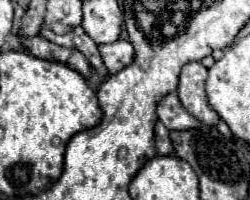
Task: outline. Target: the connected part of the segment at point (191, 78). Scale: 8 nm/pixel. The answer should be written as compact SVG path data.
M187 63L181 69L177 93L181 105L189 115L193 115L203 125L215 127L219 123L219 115L207 103L205 81L207 81L207 69L201 63Z

